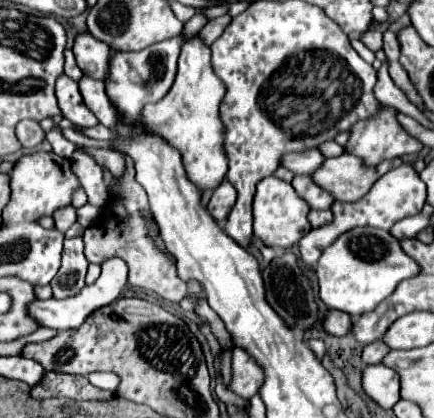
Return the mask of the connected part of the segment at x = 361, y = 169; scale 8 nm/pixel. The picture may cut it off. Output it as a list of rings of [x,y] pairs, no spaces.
[[[343,153],[339,157],[327,159],[323,167],[313,173],[313,179],[317,179],[317,183],[321,183],[321,187],[327,191],[333,191],[333,197],[337,201],[359,201],[369,193],[381,175],[399,163],[401,159],[387,159],[377,167],[369,167],[363,163],[363,159]]]

